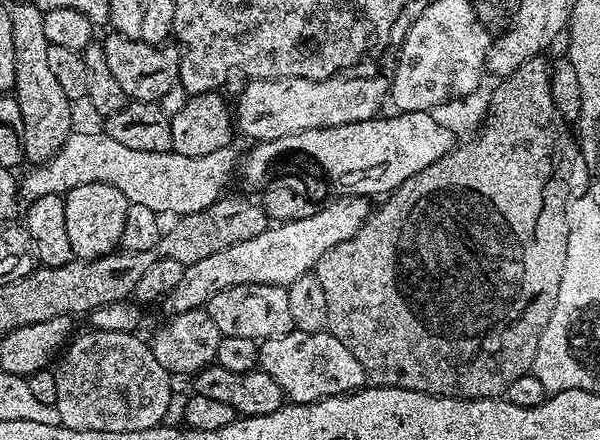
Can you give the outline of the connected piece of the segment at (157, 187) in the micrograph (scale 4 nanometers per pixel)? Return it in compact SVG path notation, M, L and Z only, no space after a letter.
M72 131L67 140L44 164L36 164L28 167L28 172L21 176L21 196L24 201L30 202L37 198L45 198L45 194L57 194L63 196L72 192L77 186L89 186L89 182L101 182L121 190L125 194L128 204L137 206L149 206L156 214L168 212L171 218L188 216L197 210L205 210L213 206L220 196L228 191L227 183L231 180L231 175L236 175L237 160L235 164L234 147L228 146L221 150L213 150L213 154L201 154L200 156L186 156L176 152L150 152L149 150L132 150L130 146L125 146L122 142L117 142L117 138L109 138L106 131L99 132L79 132Z

